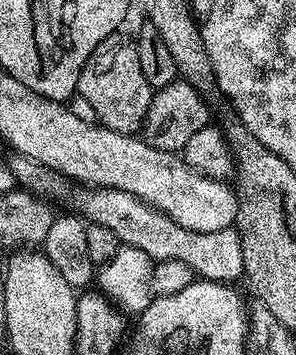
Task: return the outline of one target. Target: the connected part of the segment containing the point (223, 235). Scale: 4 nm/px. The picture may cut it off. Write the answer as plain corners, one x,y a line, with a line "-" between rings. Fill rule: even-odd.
80,186
72,196
72,204
77,213
88,224
106,226
106,230
118,234
121,244
129,244
138,250
146,250
152,260
178,260
190,265
197,277
221,282
236,282
244,274
242,262
242,242
240,233
235,227
213,232
186,230
186,226
178,226
166,214
151,208
146,202
134,198
134,194
126,194
126,190
113,188
93,188

